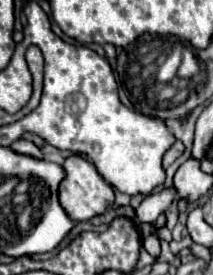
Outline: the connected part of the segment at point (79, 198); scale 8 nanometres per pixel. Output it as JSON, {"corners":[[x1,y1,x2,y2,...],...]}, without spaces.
{"corners":[[72,154,62,168,64,180,60,182,58,198,72,220,90,220,114,204,112,186,96,172,90,160]]}

